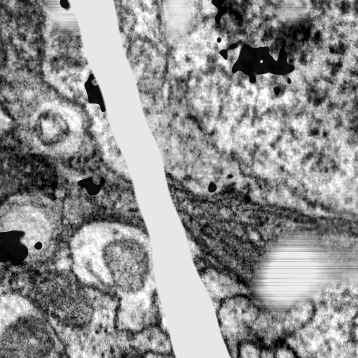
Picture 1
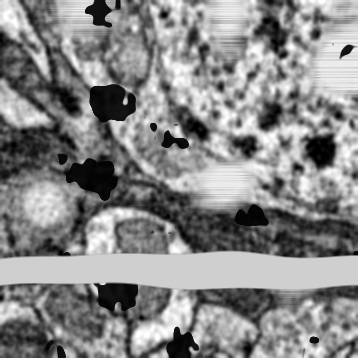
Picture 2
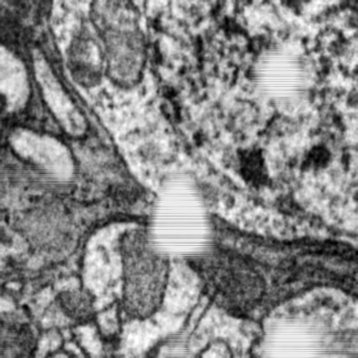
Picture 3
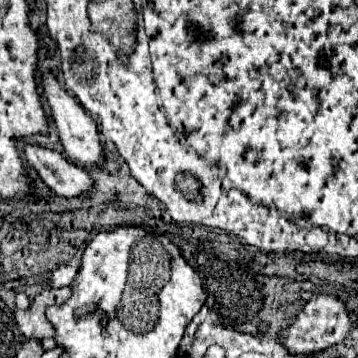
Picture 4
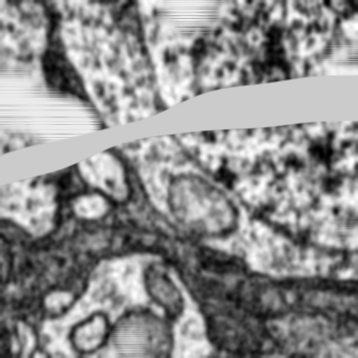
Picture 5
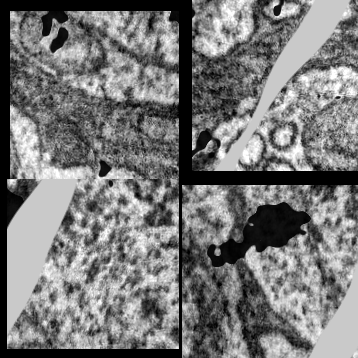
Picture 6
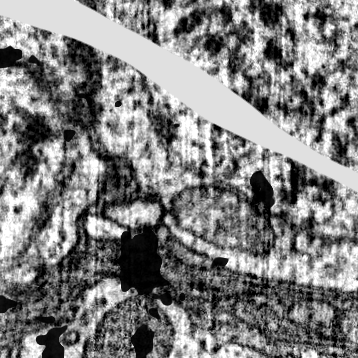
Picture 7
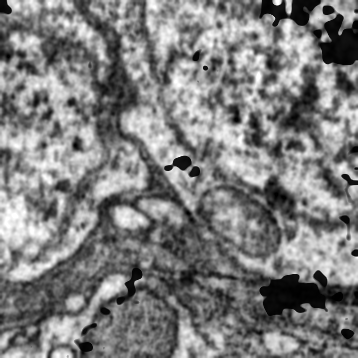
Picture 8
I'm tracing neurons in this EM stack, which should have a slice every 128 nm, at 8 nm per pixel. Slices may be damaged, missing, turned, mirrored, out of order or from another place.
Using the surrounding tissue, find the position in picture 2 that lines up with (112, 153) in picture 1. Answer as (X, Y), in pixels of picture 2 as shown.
(128, 135)

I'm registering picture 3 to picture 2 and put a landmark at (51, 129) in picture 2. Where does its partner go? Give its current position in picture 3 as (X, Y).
(52, 144)

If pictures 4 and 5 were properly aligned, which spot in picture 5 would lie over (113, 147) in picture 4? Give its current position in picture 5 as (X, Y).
(115, 154)

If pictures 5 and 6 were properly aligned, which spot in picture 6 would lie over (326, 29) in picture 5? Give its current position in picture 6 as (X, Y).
(173, 234)

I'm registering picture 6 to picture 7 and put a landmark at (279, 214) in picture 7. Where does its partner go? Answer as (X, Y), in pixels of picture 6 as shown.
(132, 49)

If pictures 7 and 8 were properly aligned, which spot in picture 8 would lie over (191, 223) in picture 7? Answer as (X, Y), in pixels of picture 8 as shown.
(196, 213)

